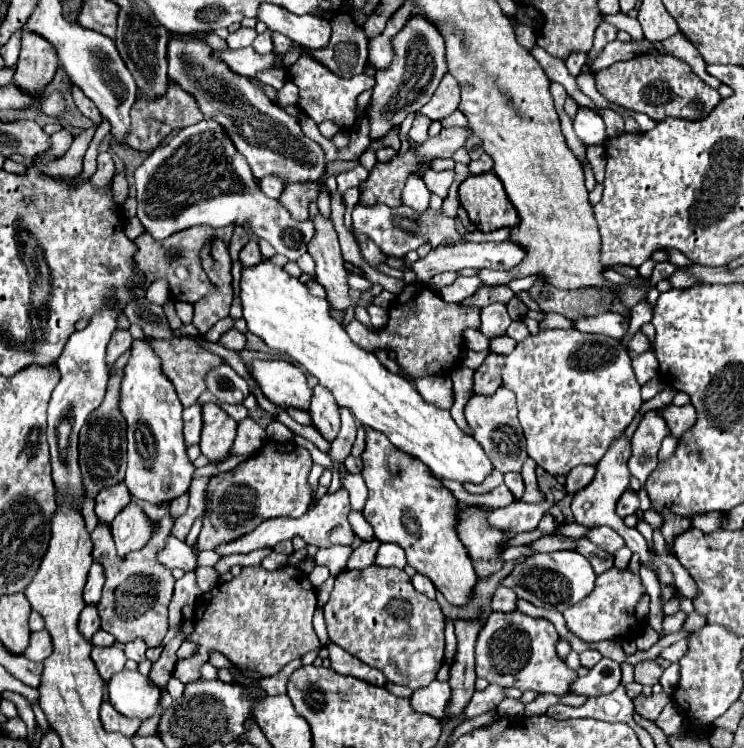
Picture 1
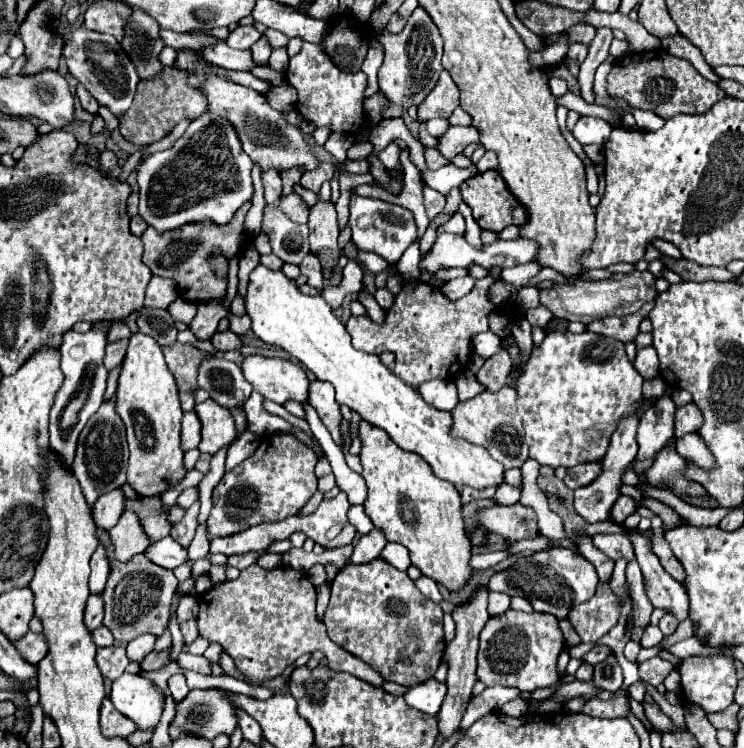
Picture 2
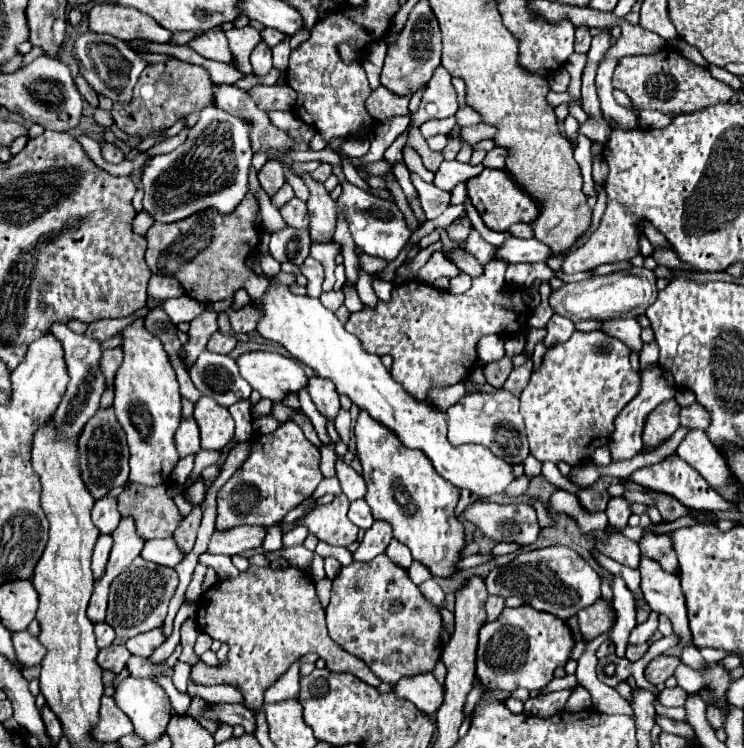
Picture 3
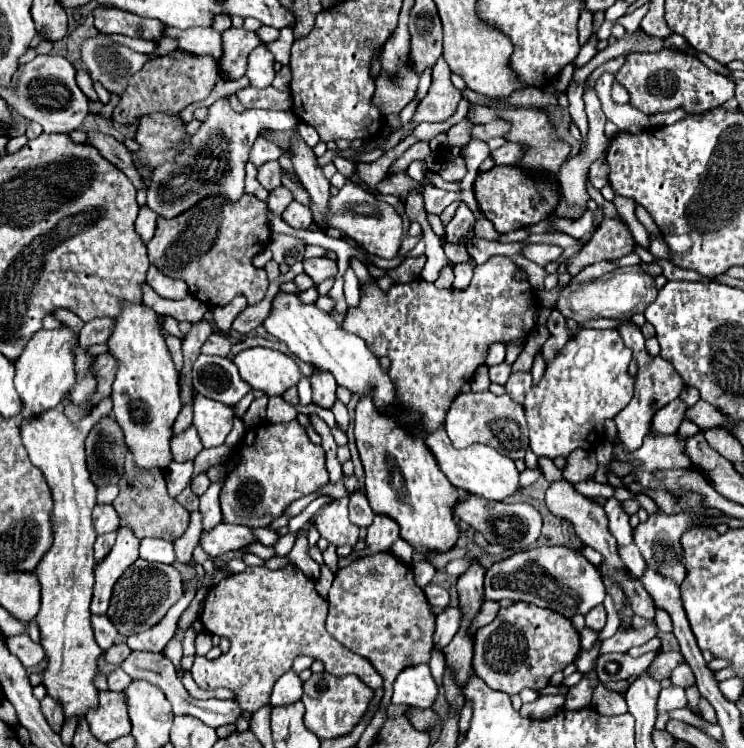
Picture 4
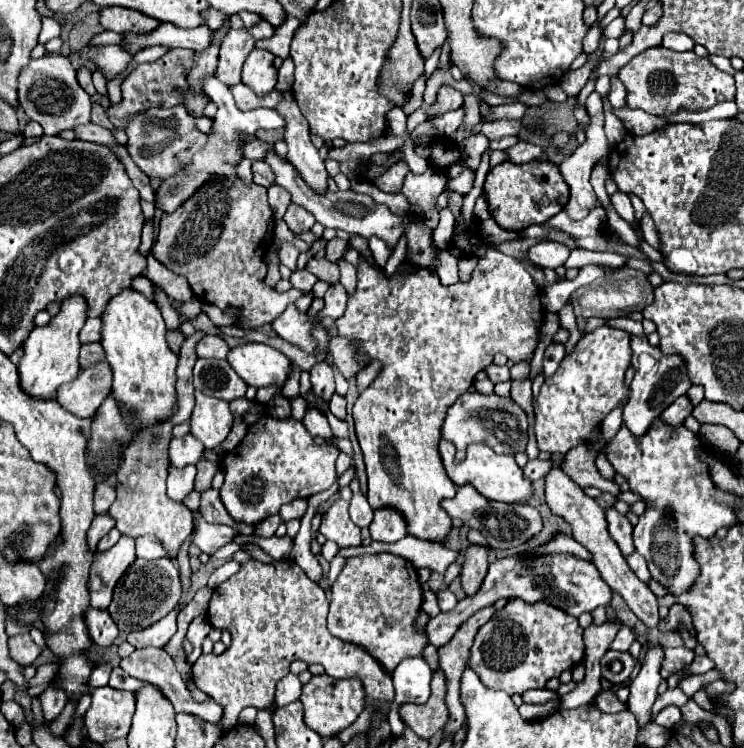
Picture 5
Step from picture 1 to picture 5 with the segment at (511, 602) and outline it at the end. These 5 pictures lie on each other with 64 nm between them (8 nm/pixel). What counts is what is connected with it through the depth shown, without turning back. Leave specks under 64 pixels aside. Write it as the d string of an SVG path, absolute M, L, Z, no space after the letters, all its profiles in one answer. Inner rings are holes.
M486 606L482 610L478 610L474 616L470 616L456 632L456 636L452 638L452 642L446 644L446 648L438 648L440 654L440 668L444 672L446 678L446 706L450 712L450 720L448 720L448 732L454 732L464 724L466 720L466 712L464 712L464 704L460 702L460 678L462 672L466 668L468 656L470 656L470 646L472 640L478 632L480 626L484 626L492 616L494 616L494 606Z

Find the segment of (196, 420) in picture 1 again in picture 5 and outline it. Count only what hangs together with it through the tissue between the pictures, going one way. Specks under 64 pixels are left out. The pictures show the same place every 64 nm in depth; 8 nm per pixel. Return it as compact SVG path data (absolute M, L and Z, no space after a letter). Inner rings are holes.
M186 434L182 438L172 438L170 440L170 464L182 468L186 464L196 464L200 460L204 452L204 446L200 444L200 440L196 440L192 434Z

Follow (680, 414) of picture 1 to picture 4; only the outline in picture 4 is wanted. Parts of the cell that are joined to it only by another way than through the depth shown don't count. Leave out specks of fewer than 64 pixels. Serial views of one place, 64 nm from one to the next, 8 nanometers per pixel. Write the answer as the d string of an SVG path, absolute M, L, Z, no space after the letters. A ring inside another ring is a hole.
M698 400L694 406L686 410L686 420L694 422L700 430L708 430L716 424L722 424L724 416L720 416L720 412L716 412L710 404L702 404L702 400Z

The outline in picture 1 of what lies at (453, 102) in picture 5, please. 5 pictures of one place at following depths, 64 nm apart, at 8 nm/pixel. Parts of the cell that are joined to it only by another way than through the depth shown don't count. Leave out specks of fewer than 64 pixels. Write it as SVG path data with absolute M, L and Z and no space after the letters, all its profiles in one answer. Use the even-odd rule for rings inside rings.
M446 74L440 86L436 88L434 96L430 98L430 102L424 104L420 112L432 120L442 120L450 116L458 108L458 104L460 104L460 86L450 74Z

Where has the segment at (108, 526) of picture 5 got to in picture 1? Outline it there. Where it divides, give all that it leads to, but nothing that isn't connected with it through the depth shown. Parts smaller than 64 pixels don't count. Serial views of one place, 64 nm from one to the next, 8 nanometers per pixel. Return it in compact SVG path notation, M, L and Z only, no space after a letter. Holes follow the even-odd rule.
M120 482L120 484L116 484L116 486L102 488L102 490L96 494L94 502L96 502L98 520L110 524L110 522L114 520L114 516L130 502L130 492L128 492L126 484Z

